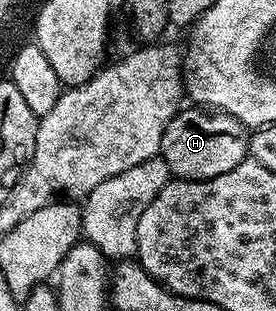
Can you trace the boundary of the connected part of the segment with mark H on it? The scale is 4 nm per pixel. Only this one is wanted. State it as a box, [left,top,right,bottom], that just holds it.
[159,105,249,179]

